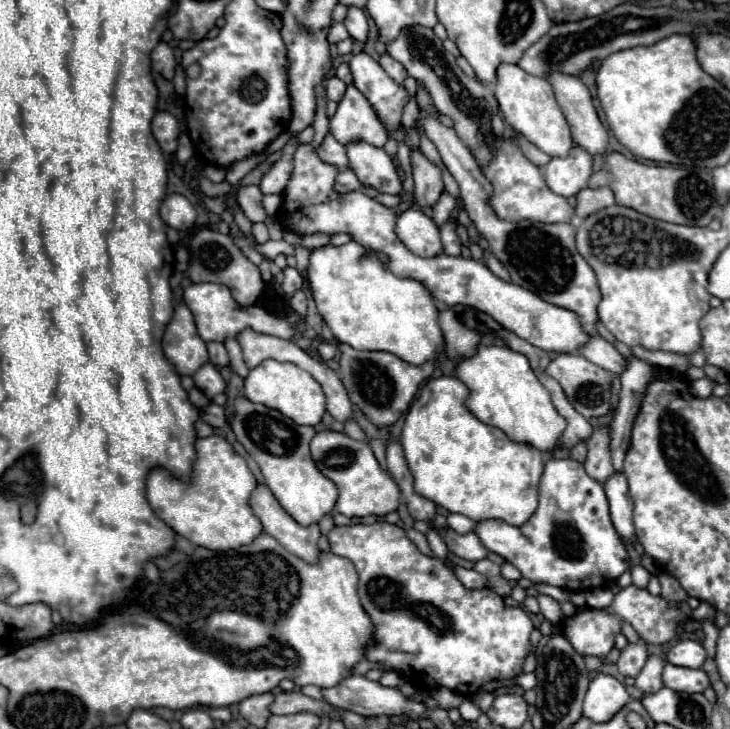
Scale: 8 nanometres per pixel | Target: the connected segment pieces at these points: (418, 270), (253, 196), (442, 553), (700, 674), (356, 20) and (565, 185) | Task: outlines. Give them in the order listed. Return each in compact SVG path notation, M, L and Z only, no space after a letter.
M300 145L294 155L294 173L284 193L284 203L280 207L278 217L300 235L312 233L350 233L354 241L360 241L370 251L380 251L388 255L388 267L398 277L410 277L422 281L436 301L454 305L474 307L494 321L498 321L504 329L516 333L520 339L526 339L534 347L554 353L580 353L580 349L590 341L590 335L584 331L580 317L564 307L546 303L534 293L526 291L520 285L506 283L496 277L486 265L466 257L450 257L440 253L440 257L418 257L414 255L396 235L396 215L392 209L376 203L372 197L352 191L352 193L336 193L332 191L334 177L338 169L332 165L324 165L312 145Z
M242 187L238 191L238 205L252 223L262 223L266 219L266 211L262 207L262 193L258 187Z
M430 529L430 531L426 533L426 539L428 539L428 543L430 543L430 549L432 549L432 553L434 553L436 557L440 557L440 559L446 559L446 555L448 555L448 549L446 549L446 545L444 545L444 539L442 539L442 535L440 535L438 531Z
M666 663L662 671L662 683L672 691L682 693L702 693L706 687L710 687L710 681L702 669L686 669Z
M348 9L348 15L344 19L344 27L348 29L348 33L354 41L366 43L366 39L368 39L368 19L366 19L366 13L362 9Z
M578 145L572 147L568 157L552 157L542 169L546 185L562 197L572 197L588 185L592 175L592 157Z

